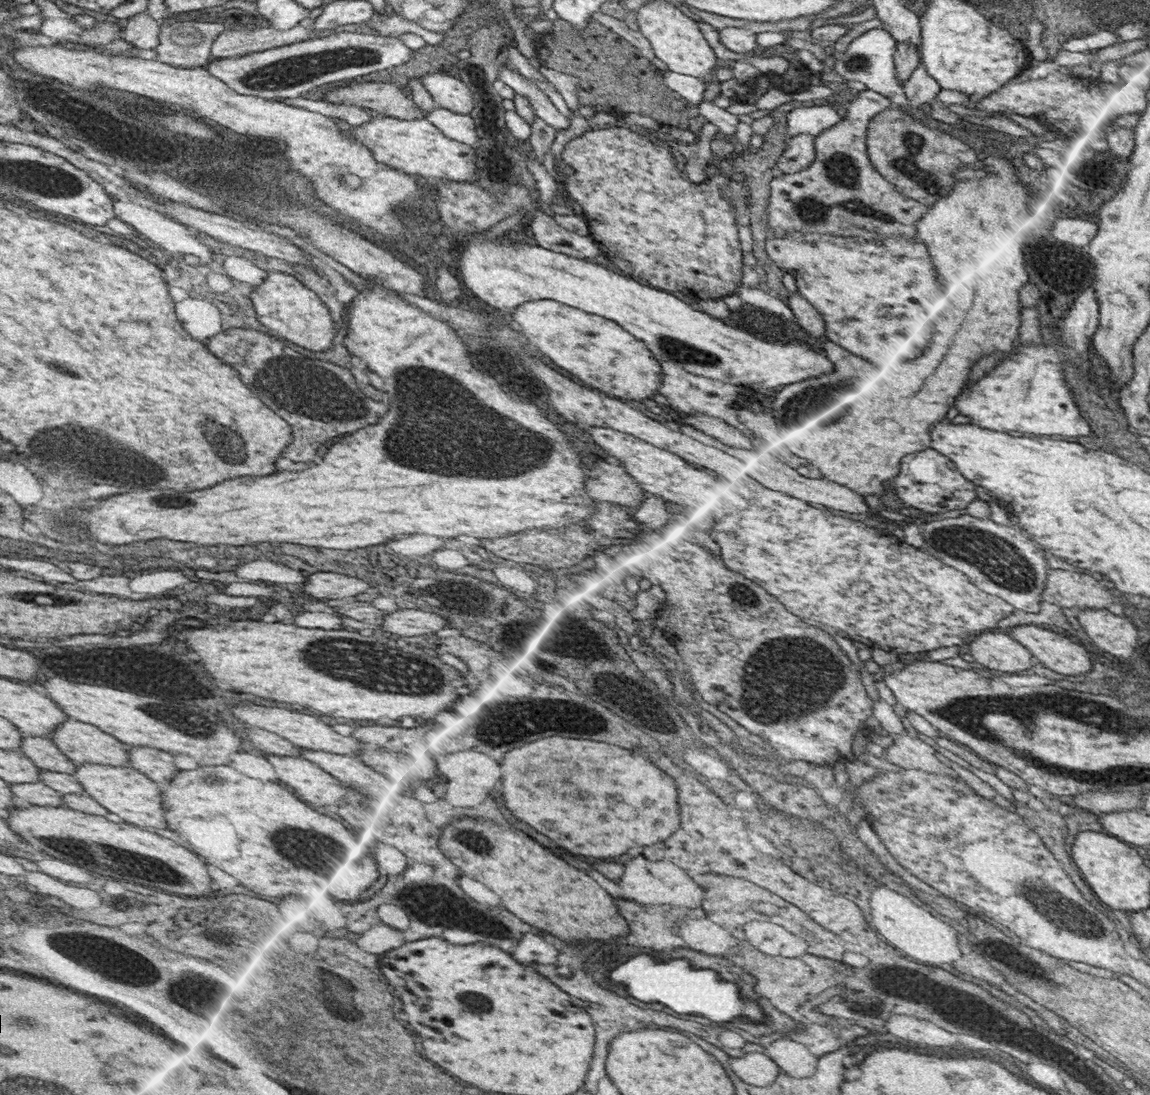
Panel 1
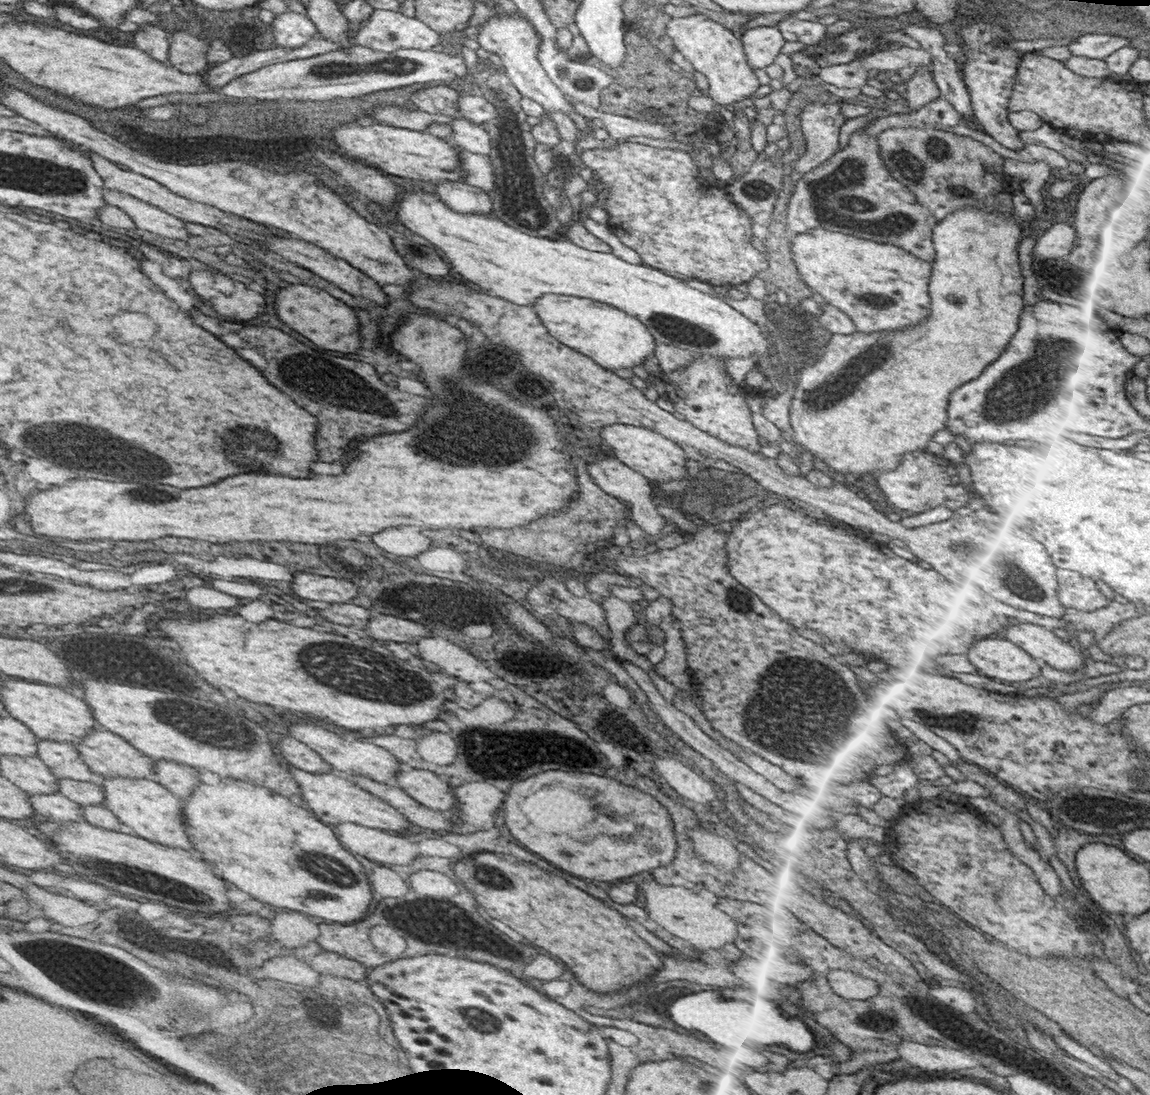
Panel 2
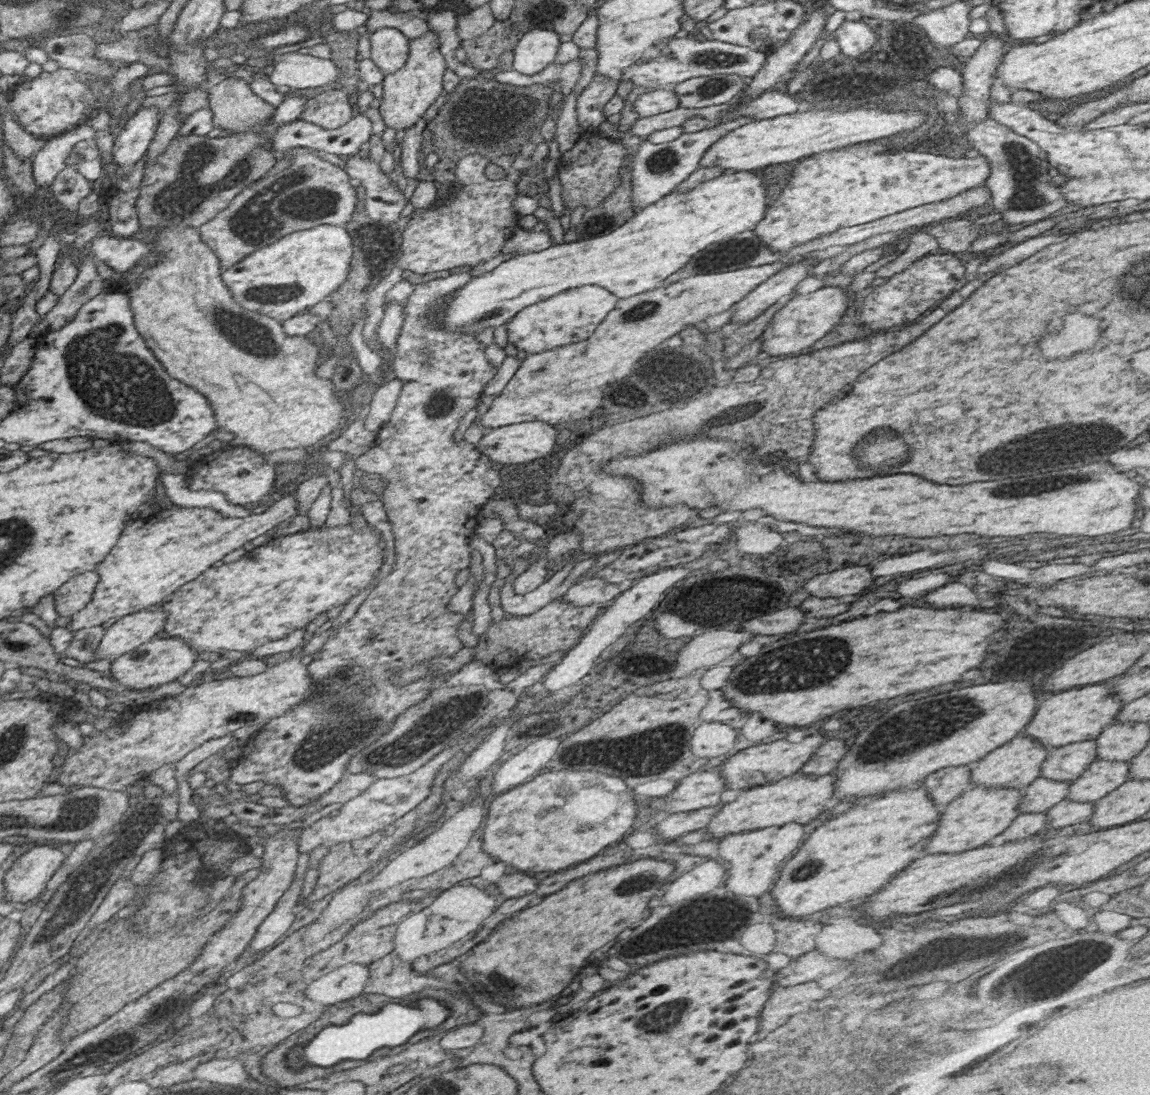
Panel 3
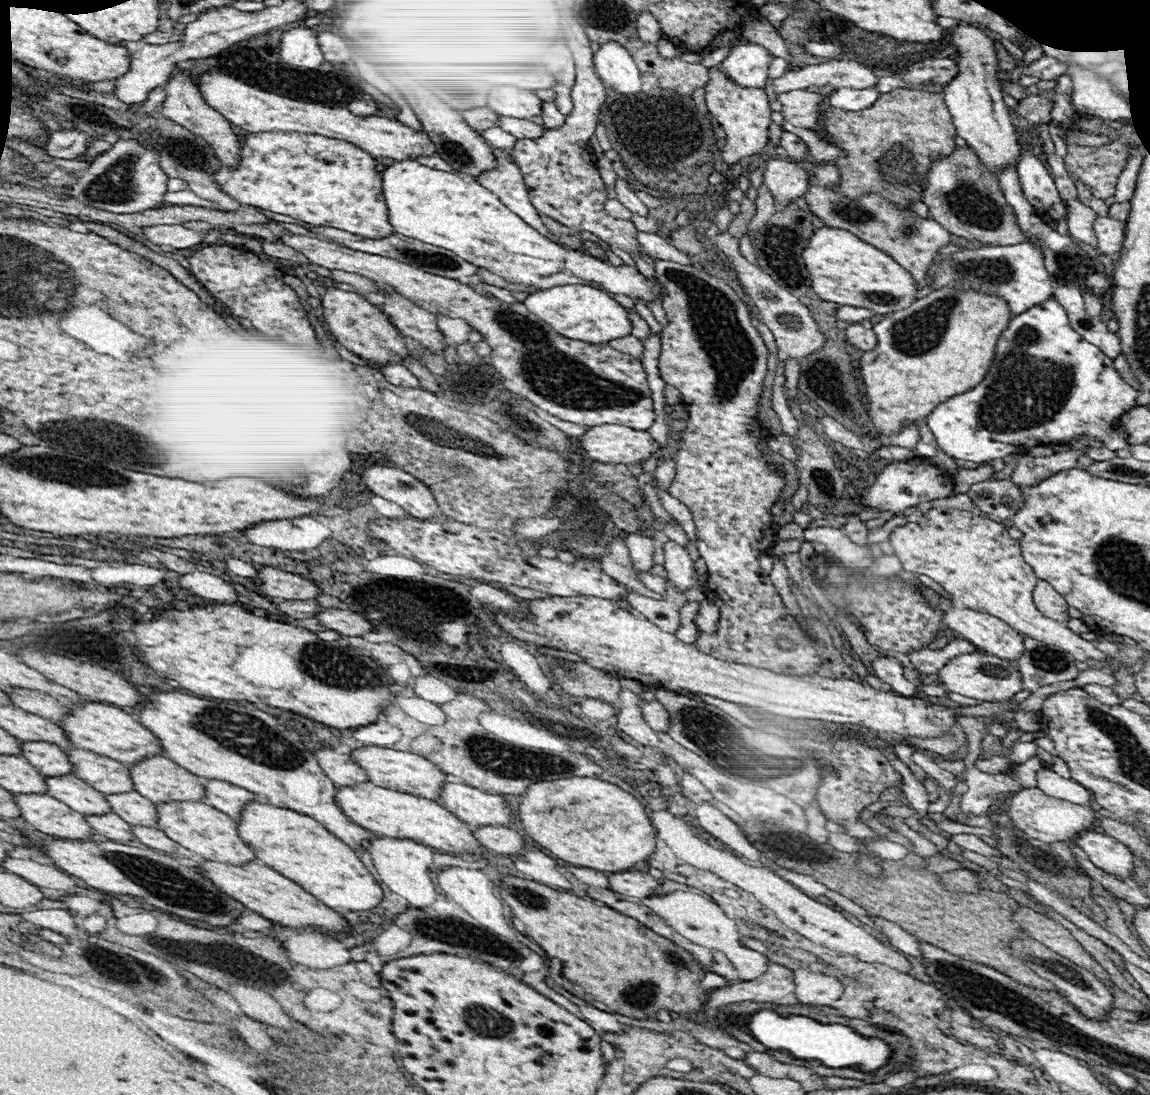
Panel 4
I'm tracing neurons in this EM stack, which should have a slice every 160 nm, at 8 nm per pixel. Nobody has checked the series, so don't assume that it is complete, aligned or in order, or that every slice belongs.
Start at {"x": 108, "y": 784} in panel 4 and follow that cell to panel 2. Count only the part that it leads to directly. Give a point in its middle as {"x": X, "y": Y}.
{"x": 63, "y": 758}

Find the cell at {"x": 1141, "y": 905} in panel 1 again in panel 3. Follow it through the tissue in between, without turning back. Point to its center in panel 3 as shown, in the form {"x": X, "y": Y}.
{"x": 25, "y": 881}

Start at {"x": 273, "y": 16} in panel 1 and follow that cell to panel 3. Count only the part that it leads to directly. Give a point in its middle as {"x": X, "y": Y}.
{"x": 854, "y": 38}

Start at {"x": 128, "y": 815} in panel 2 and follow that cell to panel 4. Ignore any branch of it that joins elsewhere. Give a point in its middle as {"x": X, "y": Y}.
{"x": 200, "y": 827}

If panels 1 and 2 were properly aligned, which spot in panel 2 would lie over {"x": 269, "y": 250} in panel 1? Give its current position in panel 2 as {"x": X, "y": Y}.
{"x": 276, "y": 250}

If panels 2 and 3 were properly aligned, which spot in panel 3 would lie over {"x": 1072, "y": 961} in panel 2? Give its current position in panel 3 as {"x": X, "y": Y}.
{"x": 79, "y": 966}

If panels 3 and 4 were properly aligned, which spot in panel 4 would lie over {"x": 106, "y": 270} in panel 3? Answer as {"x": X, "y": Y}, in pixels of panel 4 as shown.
{"x": 1047, "y": 275}

